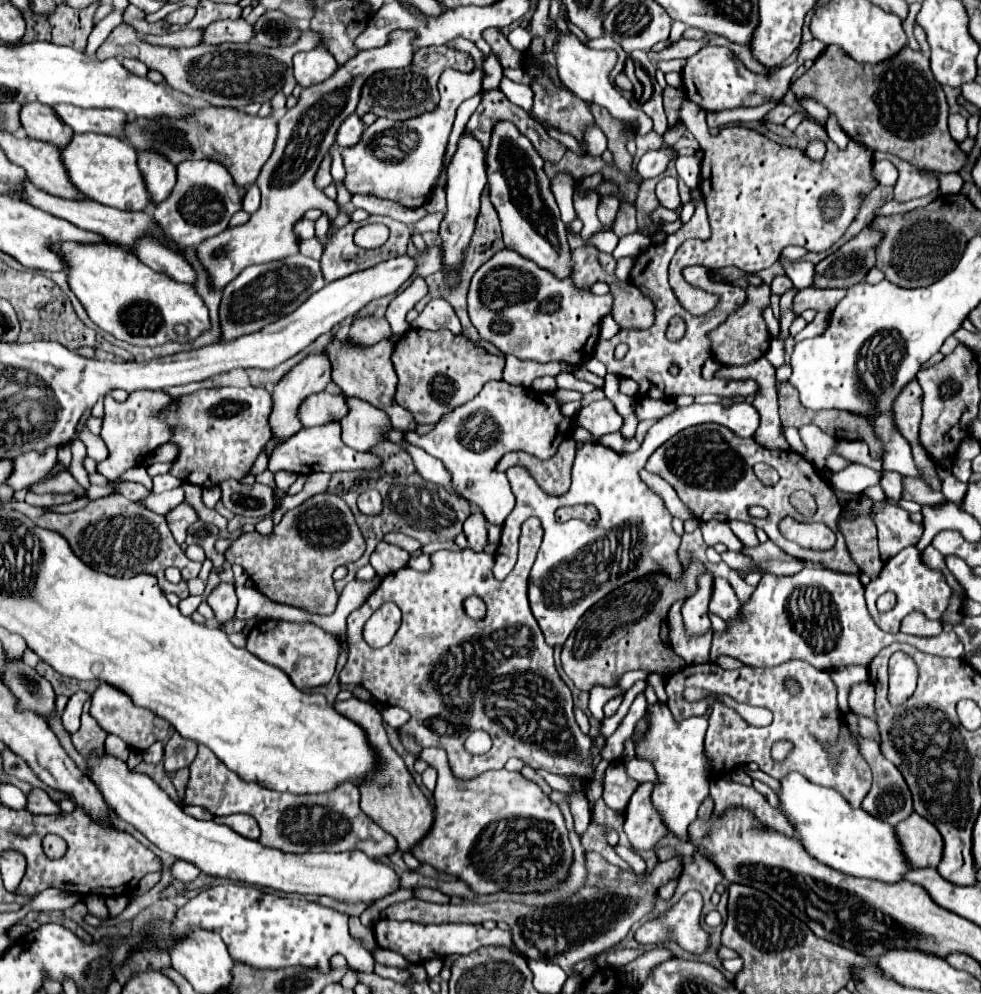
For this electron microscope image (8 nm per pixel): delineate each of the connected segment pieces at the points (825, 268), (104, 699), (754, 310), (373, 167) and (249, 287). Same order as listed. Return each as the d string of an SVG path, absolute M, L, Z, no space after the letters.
M865 226L837 252L815 264L817 280L813 280L813 288L851 288L863 282L875 266L877 242L881 242L881 232Z
M101 684L93 698L91 698L91 710L89 714L97 720L97 724L107 732L107 734L115 734L119 736L131 750L135 752L143 752L147 750L153 742L163 742L169 734L169 722L159 718L157 714L153 714L147 708L139 708L135 706L127 694L119 692L117 688L109 686L109 684Z
M767 284L761 286L747 286L747 300L737 312L733 312L725 324L715 328L711 332L711 354L715 356L717 362L731 366L731 364L749 364L765 354L769 350L771 334L767 330L767 324L763 320L763 310L769 306L769 296L771 290Z
M475 68L471 74L459 70L445 70L439 78L441 102L433 112L395 122L379 118L375 124L365 128L363 138L357 146L343 150L345 160L345 186L351 194L373 194L377 198L393 200L405 208L419 208L427 202L437 178L445 170L445 150L455 120L455 110L461 102L475 96L481 90L483 70Z
M303 254L245 268L235 280L231 280L223 288L223 298L219 304L221 340L229 342L233 338L261 330L265 324L271 324L277 318L283 318L289 312L297 310L313 292L321 290L323 286L325 280L321 276L319 262Z

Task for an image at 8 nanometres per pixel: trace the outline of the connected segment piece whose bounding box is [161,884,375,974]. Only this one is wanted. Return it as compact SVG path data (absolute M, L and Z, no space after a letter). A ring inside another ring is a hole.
M221 884L201 890L193 900L179 908L167 936L161 938L161 944L169 950L169 940L181 936L191 924L199 924L223 938L235 962L245 962L255 968L305 966L327 974L331 972L331 956L343 954L351 967L372 973L375 960L357 940L351 938L347 922L347 914L325 908L317 902L297 902L297 896L277 896L251 886Z

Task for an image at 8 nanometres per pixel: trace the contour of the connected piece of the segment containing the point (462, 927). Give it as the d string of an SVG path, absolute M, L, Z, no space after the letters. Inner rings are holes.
M381 918L373 926L377 944L381 948L389 948L405 956L409 962L417 964L421 958L445 958L453 954L471 954L481 946L503 946L513 950L511 932L505 932L501 928L485 930L481 924L421 924L421 922L399 922L399 920L385 920Z

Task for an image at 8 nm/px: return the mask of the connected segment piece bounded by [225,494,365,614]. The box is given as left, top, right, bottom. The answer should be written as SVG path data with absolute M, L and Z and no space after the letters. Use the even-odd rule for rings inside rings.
M315 494L309 498L303 506L285 512L283 520L273 528L269 536L261 536L259 532L247 532L233 540L229 550L225 552L225 558L231 564L243 566L243 570L251 576L257 590L265 594L269 600L287 604L293 608L301 608L305 612L313 614L331 614L337 606L337 592L333 586L333 570L337 566L347 566L349 562L355 562L365 552L365 540L355 524L355 518L349 510L349 506L335 494Z

